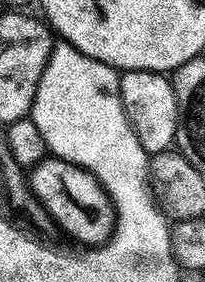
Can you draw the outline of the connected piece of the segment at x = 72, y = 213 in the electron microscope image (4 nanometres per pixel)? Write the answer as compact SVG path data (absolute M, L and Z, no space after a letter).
M48 155L31 170L32 193L42 203L42 207L52 218L55 228L61 229L68 237L81 241L84 247L106 245L115 231L116 211L112 200L100 186L100 181L92 177L82 167Z

